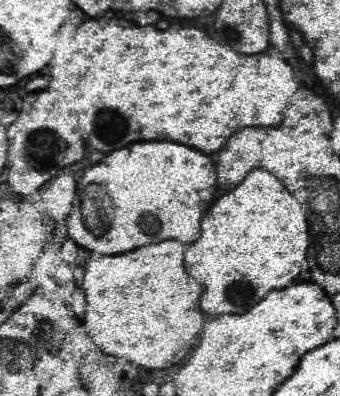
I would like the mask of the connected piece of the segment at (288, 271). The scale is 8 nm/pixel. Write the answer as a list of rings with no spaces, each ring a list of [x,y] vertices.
[[[255,168],[237,188],[233,188],[231,192],[223,194],[216,200],[203,217],[199,238],[187,246],[185,266],[187,272],[203,284],[201,308],[205,314],[209,316],[243,314],[267,292],[293,284],[293,280],[301,272],[299,264],[303,262],[309,244],[307,218],[301,204],[295,200],[293,194],[285,190],[285,186],[277,180],[277,176],[273,176],[265,168]]]

